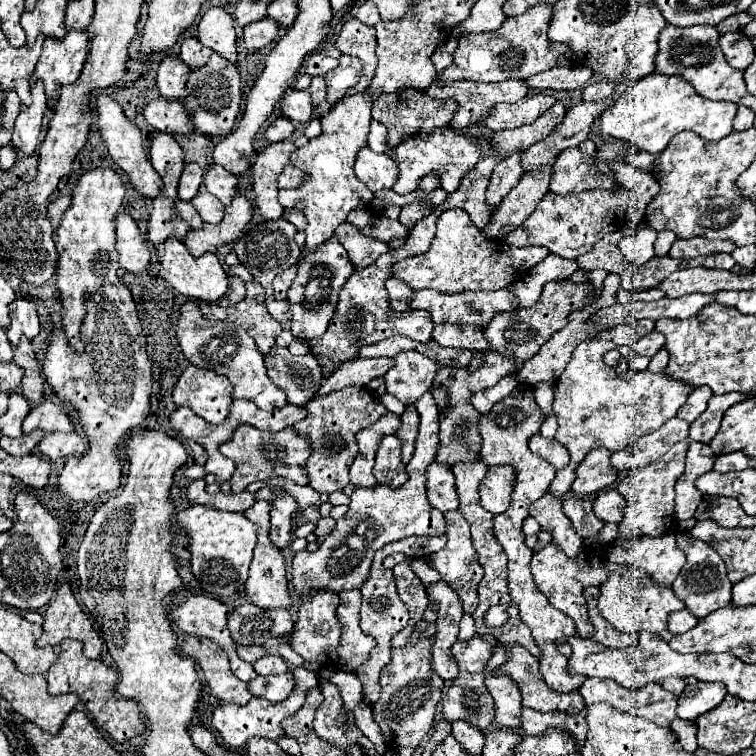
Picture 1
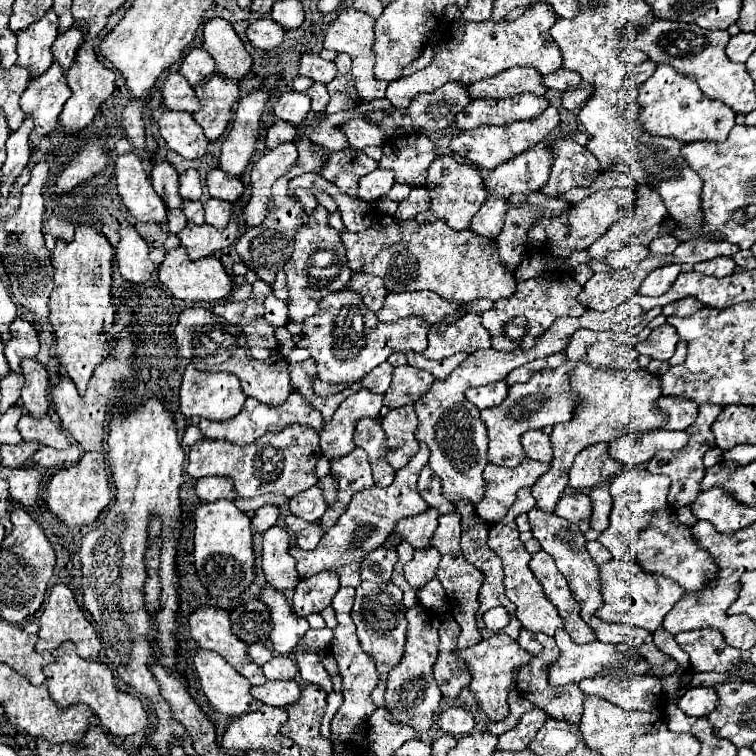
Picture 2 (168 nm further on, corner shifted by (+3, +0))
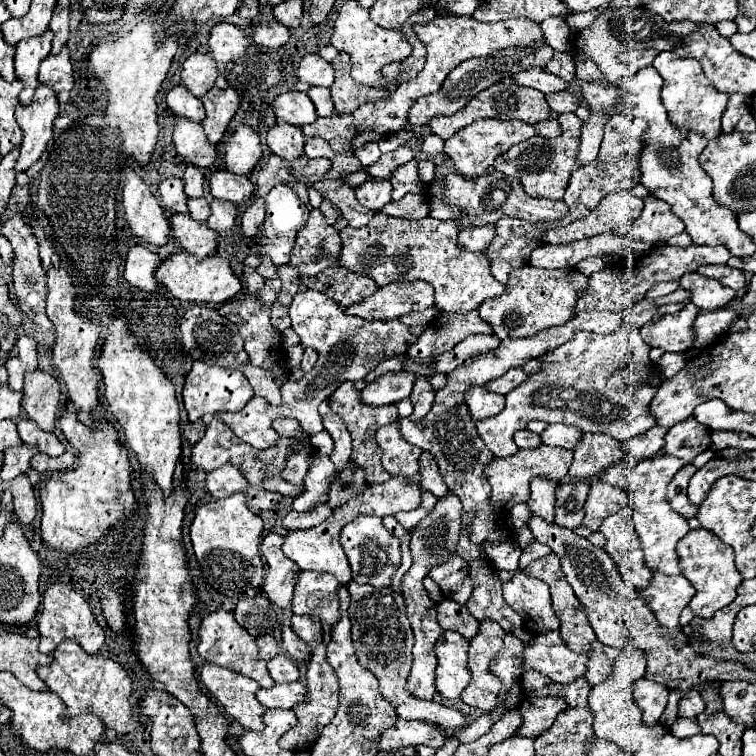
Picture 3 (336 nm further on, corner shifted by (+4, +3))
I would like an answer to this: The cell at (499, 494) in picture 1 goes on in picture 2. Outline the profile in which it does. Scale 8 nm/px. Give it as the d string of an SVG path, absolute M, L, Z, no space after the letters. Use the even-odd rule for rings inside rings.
M528 458L522 460L516 468L486 464L486 496L476 504L478 516L490 524L500 522L506 516L508 508L514 504L516 492L520 488L530 488L548 468L550 462L536 462Z

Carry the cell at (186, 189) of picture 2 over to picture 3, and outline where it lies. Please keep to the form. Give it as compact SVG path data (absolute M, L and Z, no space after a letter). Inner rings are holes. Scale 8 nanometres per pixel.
M187 165L183 173L185 193L187 197L201 197L203 195L203 173L195 165Z

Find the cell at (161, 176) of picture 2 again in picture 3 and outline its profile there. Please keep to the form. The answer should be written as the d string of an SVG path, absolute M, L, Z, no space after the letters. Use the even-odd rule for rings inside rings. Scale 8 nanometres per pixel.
M167 177L159 183L159 201L167 215L187 213L187 195L183 191L183 181L177 177Z

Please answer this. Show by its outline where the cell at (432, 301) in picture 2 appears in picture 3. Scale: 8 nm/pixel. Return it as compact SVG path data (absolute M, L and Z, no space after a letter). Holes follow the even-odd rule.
M425 281L389 283L379 287L375 295L347 307L349 315L359 315L367 321L395 319L411 311L423 311L433 305L433 287Z

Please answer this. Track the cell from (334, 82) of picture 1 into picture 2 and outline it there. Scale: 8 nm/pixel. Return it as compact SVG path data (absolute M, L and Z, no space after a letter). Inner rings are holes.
M338 54L334 62L338 66L338 74L326 86L328 94L330 94L330 104L326 108L326 114L348 110L350 106L360 104L360 100L358 100L360 96L354 88L354 80L352 80L352 74L350 74L350 56L348 54Z

